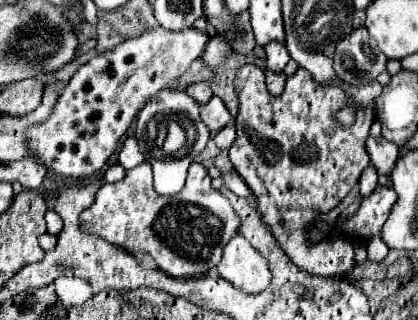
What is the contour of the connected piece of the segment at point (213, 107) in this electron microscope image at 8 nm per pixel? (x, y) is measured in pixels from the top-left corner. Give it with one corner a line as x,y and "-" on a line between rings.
212,96
210,102
202,106
200,118
202,118
202,122
204,122
210,130
214,130
214,132
222,130
226,124
232,122
232,116
230,116
228,108
224,106
222,98
218,98
218,96

